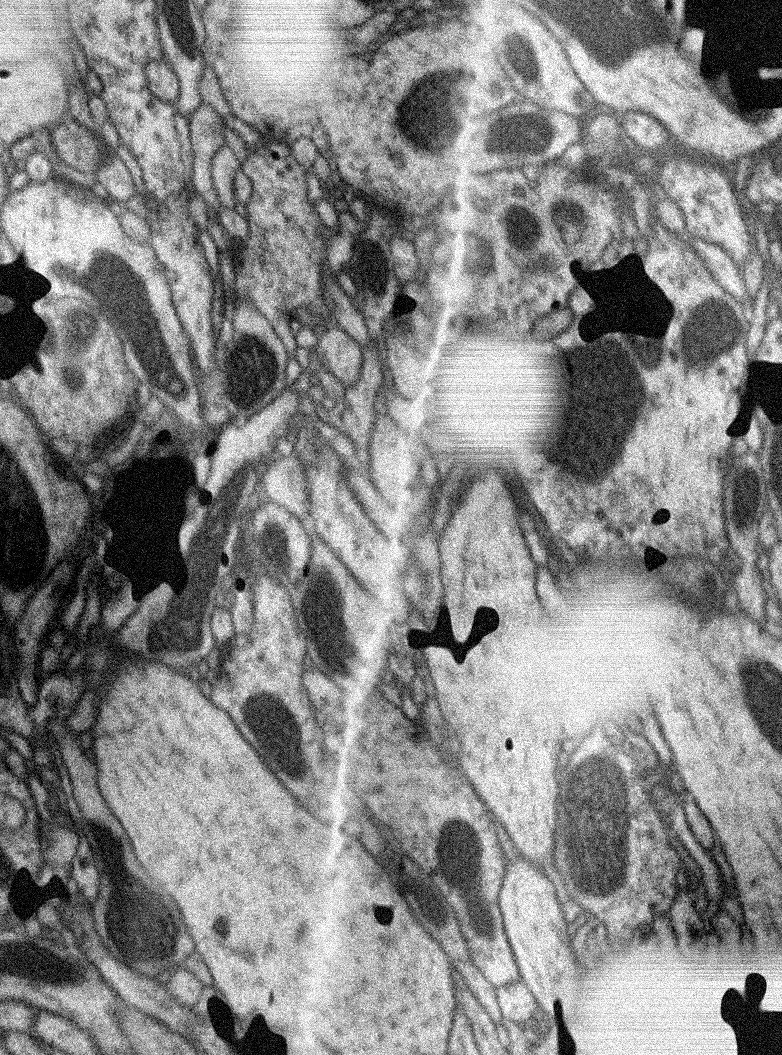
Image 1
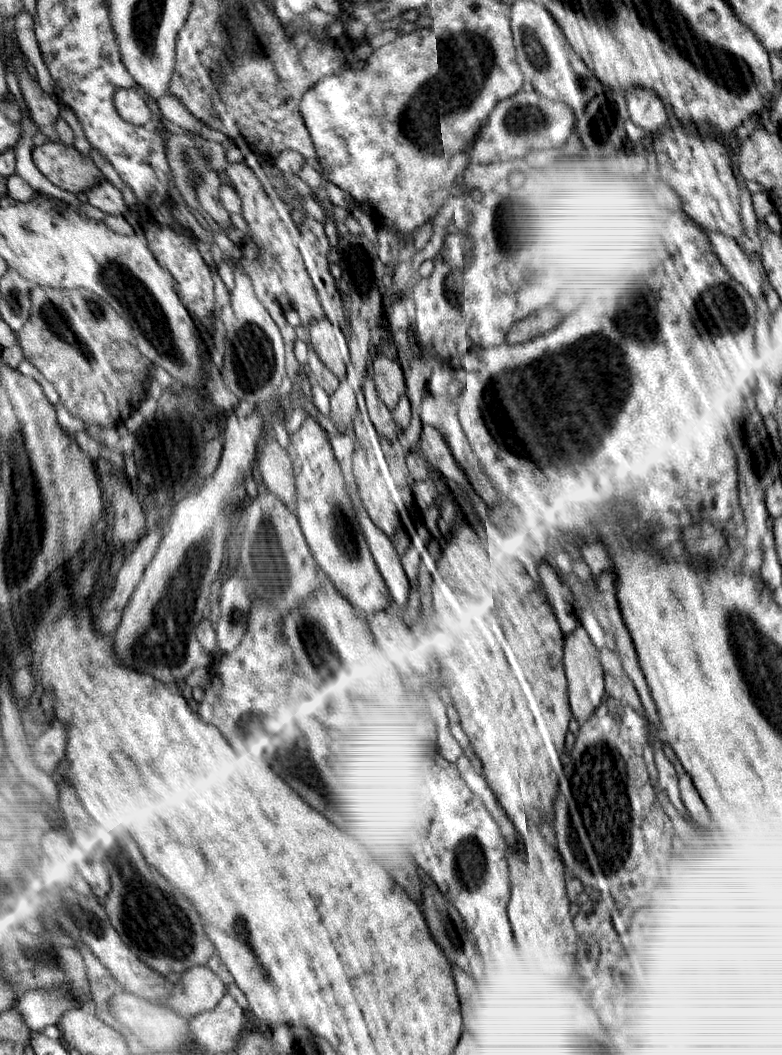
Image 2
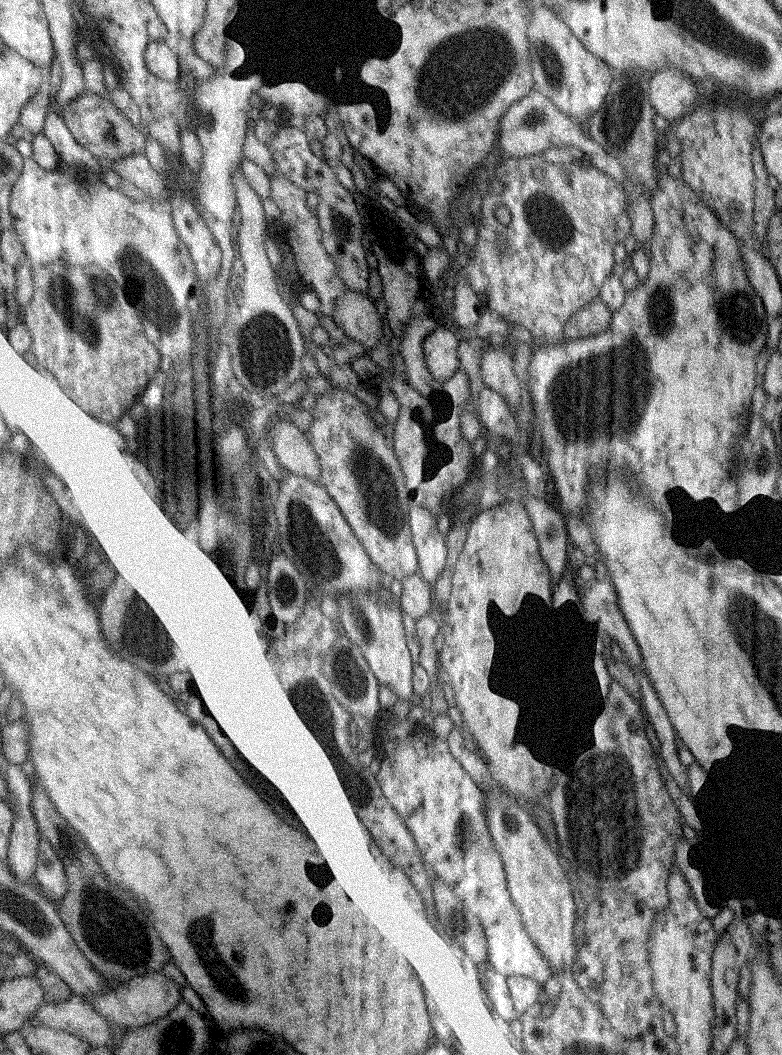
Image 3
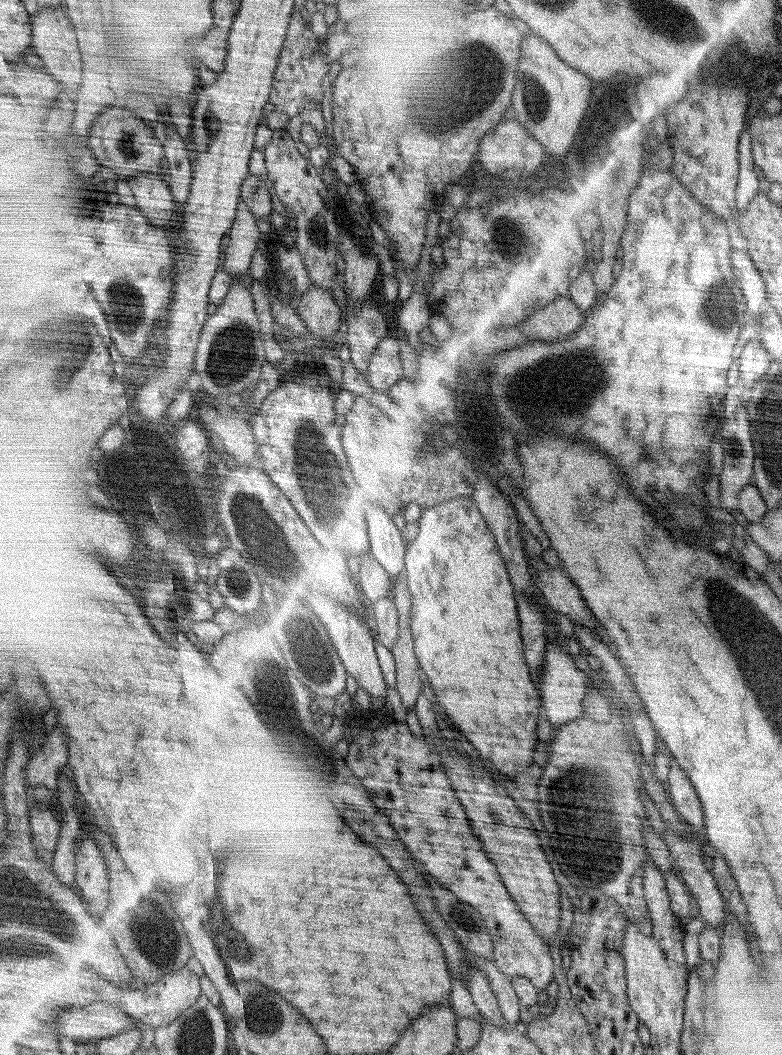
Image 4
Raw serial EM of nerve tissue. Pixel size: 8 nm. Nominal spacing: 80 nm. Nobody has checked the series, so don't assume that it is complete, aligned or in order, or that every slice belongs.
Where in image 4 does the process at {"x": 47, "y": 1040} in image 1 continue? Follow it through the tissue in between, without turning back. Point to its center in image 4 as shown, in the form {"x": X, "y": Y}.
{"x": 113, "y": 1049}

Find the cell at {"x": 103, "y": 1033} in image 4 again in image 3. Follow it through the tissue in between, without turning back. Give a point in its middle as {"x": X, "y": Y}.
{"x": 75, "y": 1016}

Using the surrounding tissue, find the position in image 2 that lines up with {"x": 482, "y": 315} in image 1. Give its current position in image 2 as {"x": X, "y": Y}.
{"x": 457, "y": 355}

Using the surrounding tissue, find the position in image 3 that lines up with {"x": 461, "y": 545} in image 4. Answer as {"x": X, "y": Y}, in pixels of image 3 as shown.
{"x": 507, "y": 552}

